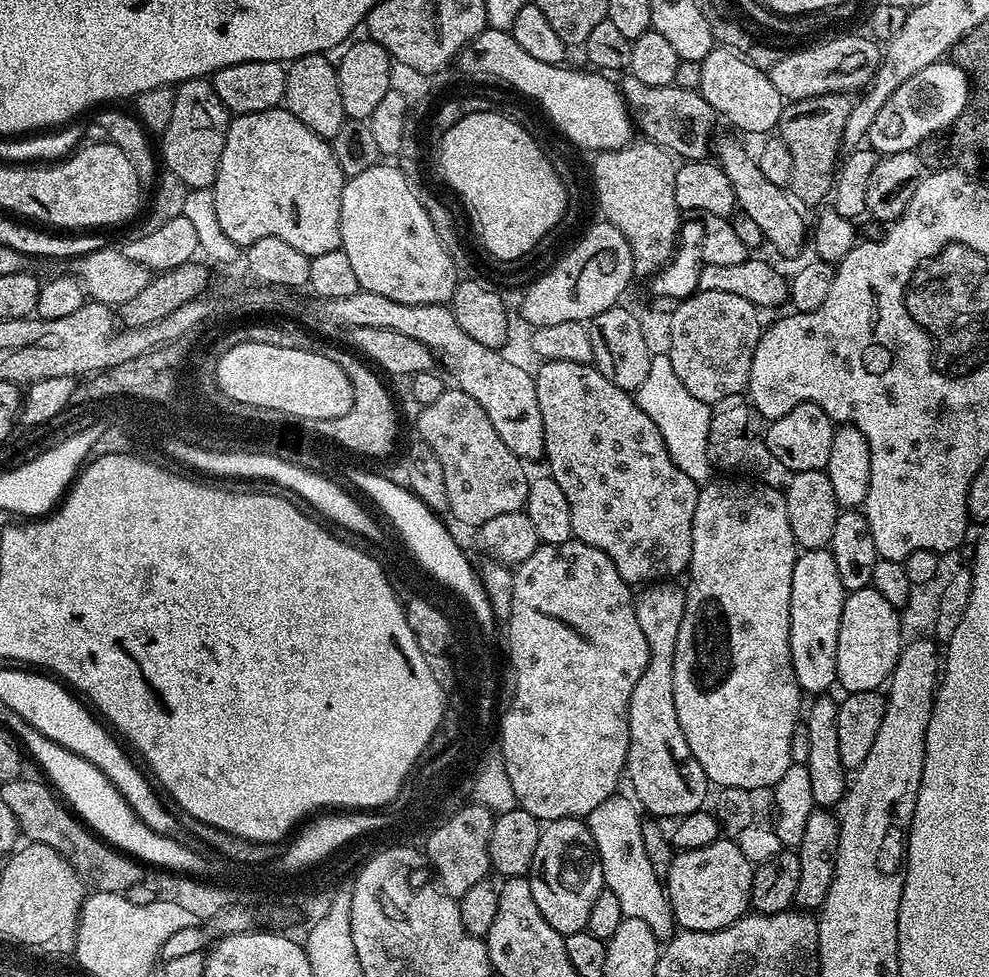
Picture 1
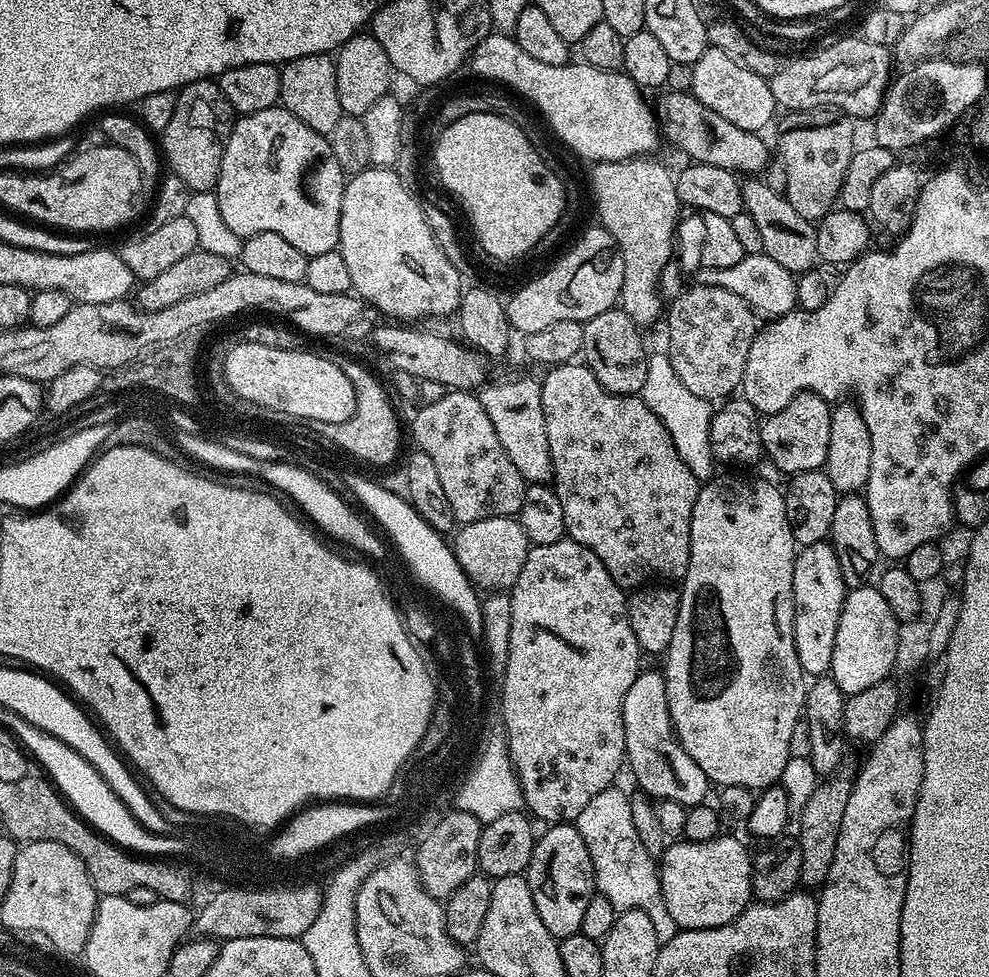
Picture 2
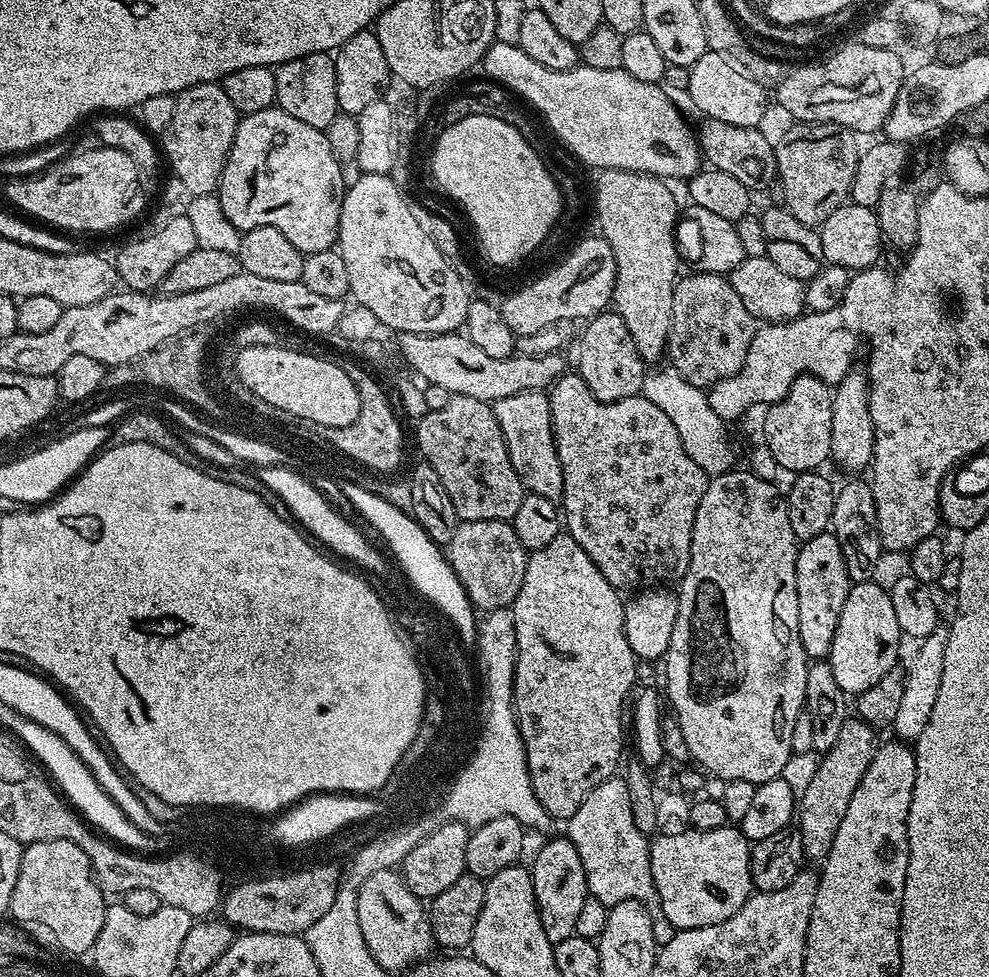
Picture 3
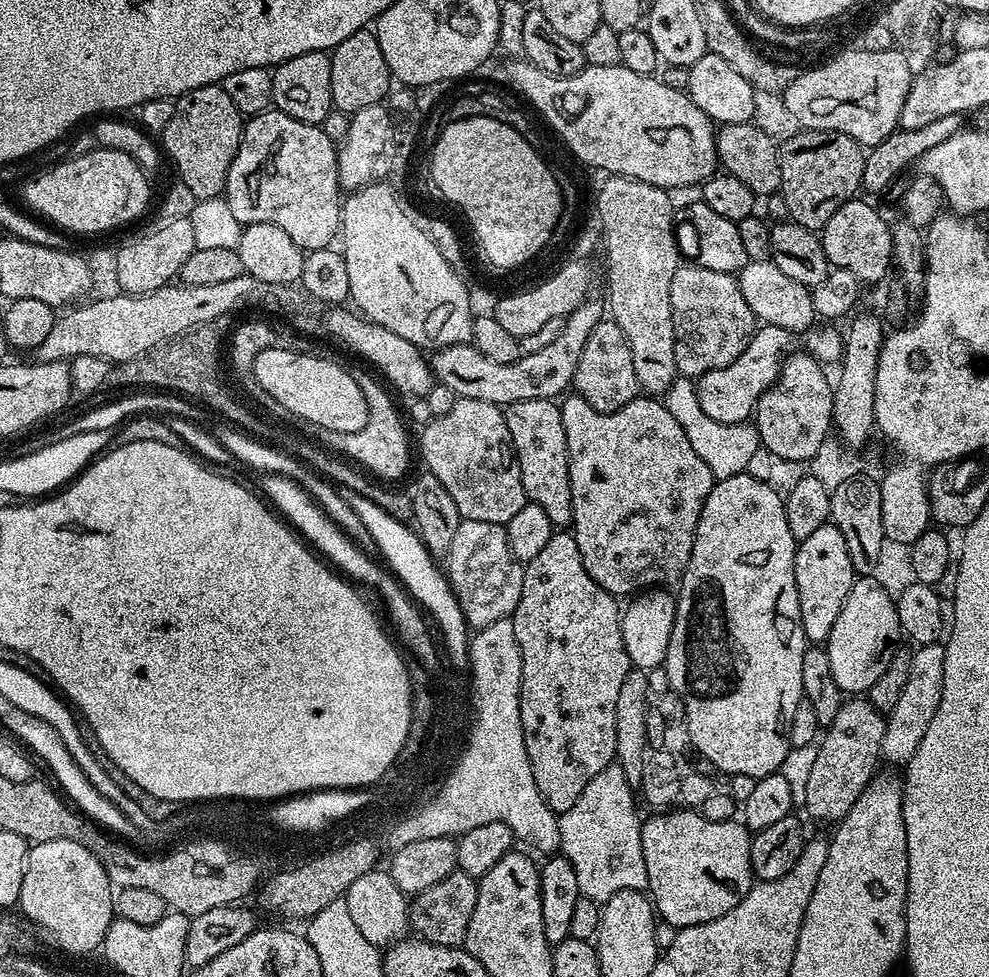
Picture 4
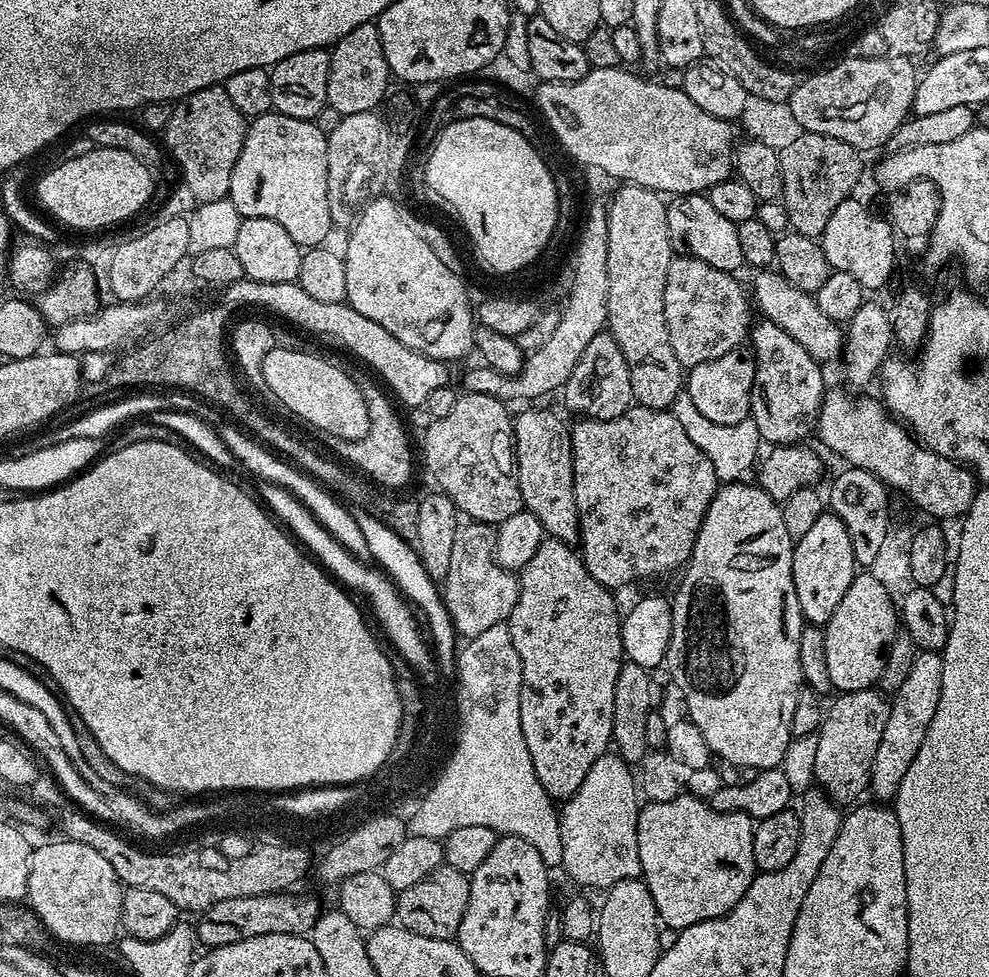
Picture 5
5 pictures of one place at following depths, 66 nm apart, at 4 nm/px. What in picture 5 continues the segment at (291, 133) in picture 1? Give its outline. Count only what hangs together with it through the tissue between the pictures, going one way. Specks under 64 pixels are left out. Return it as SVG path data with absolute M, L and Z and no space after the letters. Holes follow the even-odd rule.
M275 110L264 116L255 117L248 124L248 133L242 146L242 154L238 154L238 162L234 162L234 174L230 174L230 190L227 199L238 206L241 217L270 218L270 222L278 222L290 238L299 244L301 249L318 248L334 229L332 210L334 201L328 197L328 167L326 166L327 135L318 130L315 122L290 118Z

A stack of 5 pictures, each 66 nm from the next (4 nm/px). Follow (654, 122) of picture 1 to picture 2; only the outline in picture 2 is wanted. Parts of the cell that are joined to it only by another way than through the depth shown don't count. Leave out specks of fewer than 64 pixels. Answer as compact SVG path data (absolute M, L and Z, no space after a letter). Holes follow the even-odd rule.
M665 91L660 101L655 101L654 111L660 126L663 139L668 140L680 152L685 152L689 157L689 161L697 164L709 164L710 166L722 166L726 170L737 174L760 174L767 169L770 163L768 157L768 144L763 140L760 132L751 132L739 126L734 126L734 123L729 119L722 118L716 114L714 110L710 110L703 105L702 102L687 92L671 92Z

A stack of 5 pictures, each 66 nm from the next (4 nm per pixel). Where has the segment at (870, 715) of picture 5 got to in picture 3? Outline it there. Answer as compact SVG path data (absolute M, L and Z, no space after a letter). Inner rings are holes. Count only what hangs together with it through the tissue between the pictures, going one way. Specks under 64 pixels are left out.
M848 719L842 726L842 734L838 734L838 742L834 742L834 746L823 753L810 786L798 798L798 830L802 834L804 854L809 861L820 862L827 856L834 842L834 834L838 834L838 826L850 806L850 798L854 798L854 790L858 790L862 774L866 774L866 766L870 766L874 758L878 747L876 736L877 729L865 720Z

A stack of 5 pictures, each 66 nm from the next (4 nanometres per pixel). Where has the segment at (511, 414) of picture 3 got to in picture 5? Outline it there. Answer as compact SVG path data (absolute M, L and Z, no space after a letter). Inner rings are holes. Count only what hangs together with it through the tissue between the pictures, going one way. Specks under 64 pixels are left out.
M528 406L525 412L517 411L512 422L512 430L516 433L516 473L522 502L527 512L542 522L551 539L575 545L580 539L580 515L574 498L572 433L558 413L540 407L544 406Z

